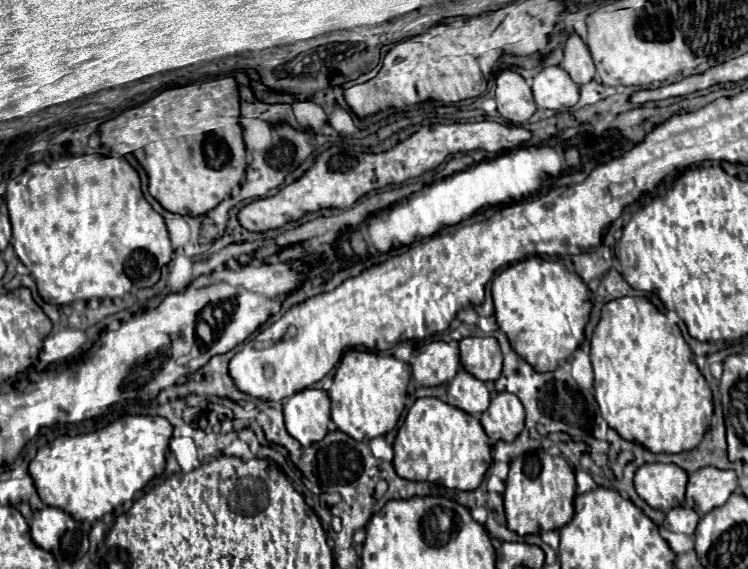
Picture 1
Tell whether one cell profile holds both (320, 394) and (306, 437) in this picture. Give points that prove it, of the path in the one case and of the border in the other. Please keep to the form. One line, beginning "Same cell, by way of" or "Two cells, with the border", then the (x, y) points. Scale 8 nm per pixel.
Same cell, by way of (307, 411), (298, 433)

